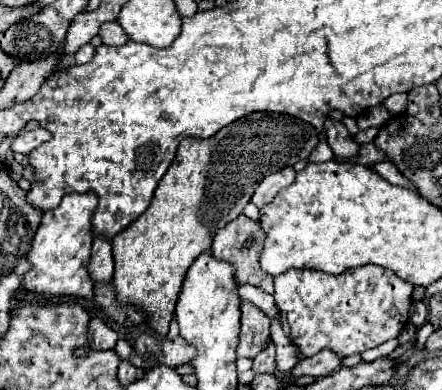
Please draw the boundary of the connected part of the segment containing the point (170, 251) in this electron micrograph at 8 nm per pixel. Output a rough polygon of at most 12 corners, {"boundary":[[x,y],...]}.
{"boundary":[[244,116],[184,138],[114,236],[120,302],[166,336],[184,276],[260,180],[318,144]]}

